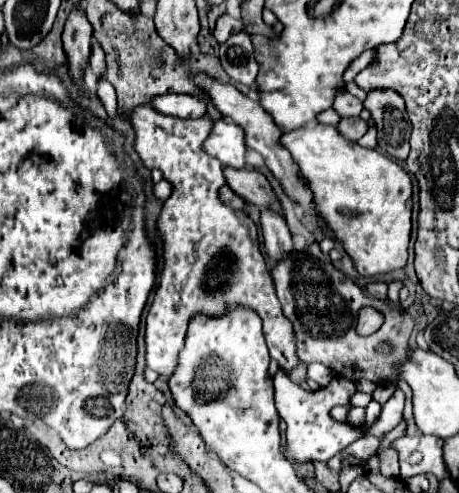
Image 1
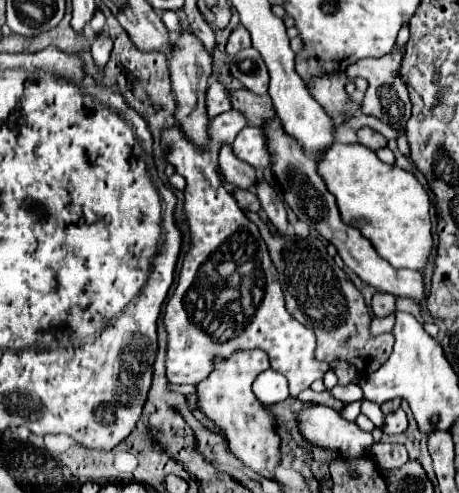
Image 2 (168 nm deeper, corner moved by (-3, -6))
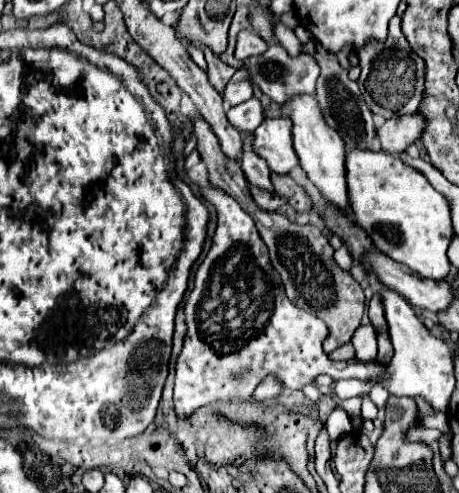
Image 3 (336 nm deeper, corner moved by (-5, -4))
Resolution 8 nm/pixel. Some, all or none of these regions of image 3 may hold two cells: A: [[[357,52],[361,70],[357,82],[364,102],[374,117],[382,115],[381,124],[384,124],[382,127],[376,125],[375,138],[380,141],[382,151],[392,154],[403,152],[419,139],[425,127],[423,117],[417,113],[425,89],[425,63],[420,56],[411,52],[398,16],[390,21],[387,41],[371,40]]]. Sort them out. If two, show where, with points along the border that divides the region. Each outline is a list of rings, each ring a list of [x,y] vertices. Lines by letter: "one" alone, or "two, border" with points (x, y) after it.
A: two, border (416, 112), (394, 116), (382, 121)

